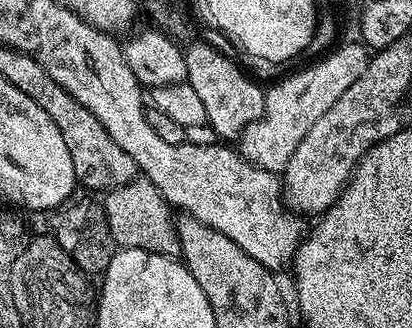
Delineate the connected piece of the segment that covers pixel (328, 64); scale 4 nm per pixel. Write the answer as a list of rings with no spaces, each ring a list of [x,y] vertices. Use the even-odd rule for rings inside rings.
[[[355,41],[348,45],[340,44],[322,59],[311,63],[308,69],[291,73],[271,90],[266,90],[263,114],[249,123],[249,127],[245,127],[245,131],[237,138],[238,152],[246,161],[252,161],[270,173],[282,174],[293,151],[297,149],[297,143],[305,139],[309,127],[313,127],[313,123],[317,123],[317,119],[321,119],[321,115],[325,115],[325,111],[329,111],[329,107],[333,107],[333,103],[337,103],[337,99],[341,99],[341,95],[345,95],[345,91],[349,91],[349,87],[353,87],[353,83],[357,83],[357,79],[367,72],[369,50],[366,45]]]

